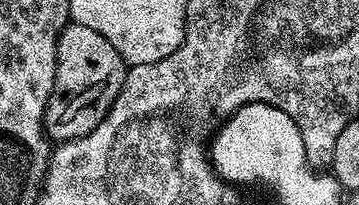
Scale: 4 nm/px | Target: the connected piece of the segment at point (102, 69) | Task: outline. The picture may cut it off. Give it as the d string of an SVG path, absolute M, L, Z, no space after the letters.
M73 21L67 23L65 29L58 34L58 44L56 45L54 91L46 103L44 120L44 130L47 136L51 140L58 139L54 141L59 144L64 144L70 142L71 139L79 139L92 133L92 129L96 129L96 125L100 125L100 121L104 121L108 109L116 101L126 80L127 70L128 64L122 60L120 53L116 53L116 49L112 49L112 45L108 45L108 41L104 41L104 37L100 37L100 33L95 33L93 29L88 29Z

